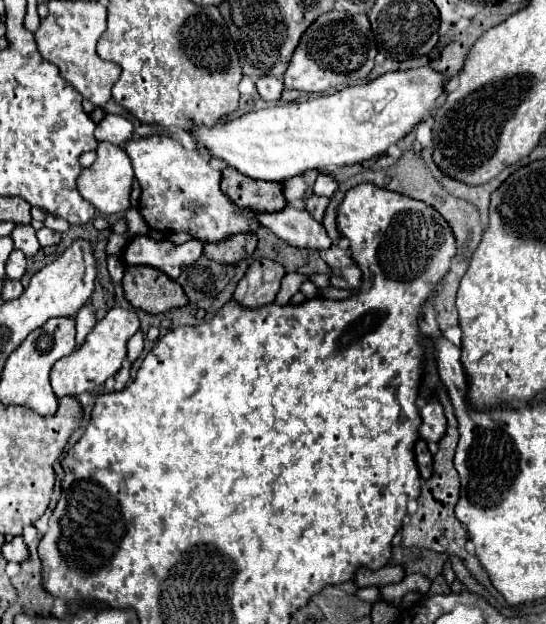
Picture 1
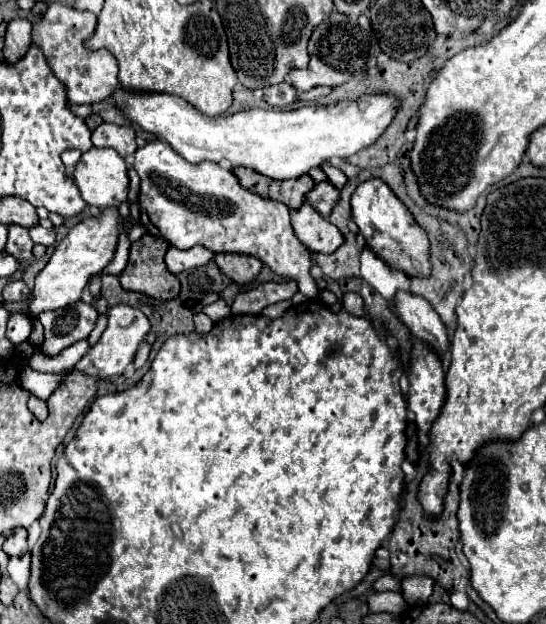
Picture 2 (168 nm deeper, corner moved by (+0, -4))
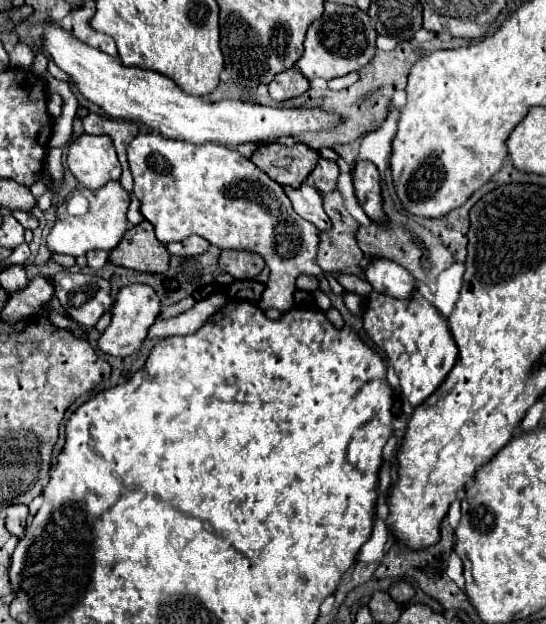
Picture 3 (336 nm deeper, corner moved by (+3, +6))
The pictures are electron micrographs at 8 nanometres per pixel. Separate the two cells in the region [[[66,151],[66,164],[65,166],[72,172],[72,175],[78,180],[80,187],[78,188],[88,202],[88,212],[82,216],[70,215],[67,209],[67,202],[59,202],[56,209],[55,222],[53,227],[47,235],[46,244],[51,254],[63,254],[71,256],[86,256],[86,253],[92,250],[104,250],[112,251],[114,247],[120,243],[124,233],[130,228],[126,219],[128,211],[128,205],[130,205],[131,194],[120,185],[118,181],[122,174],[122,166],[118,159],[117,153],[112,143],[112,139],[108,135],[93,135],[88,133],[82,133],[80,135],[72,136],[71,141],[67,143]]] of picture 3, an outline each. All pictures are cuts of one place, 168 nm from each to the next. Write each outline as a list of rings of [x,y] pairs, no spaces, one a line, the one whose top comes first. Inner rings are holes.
[[[82,133],[67,143],[65,166],[80,187],[96,190],[118,180],[122,166],[108,135]]]
[[[108,181],[100,189],[89,190],[79,187],[81,193],[90,206],[88,212],[82,216],[70,215],[67,209],[67,202],[59,202],[56,209],[55,222],[47,235],[46,244],[51,254],[63,254],[71,256],[86,256],[92,250],[112,251],[120,243],[124,233],[130,228],[126,219],[128,205],[130,205],[131,194],[120,185],[120,181]]]

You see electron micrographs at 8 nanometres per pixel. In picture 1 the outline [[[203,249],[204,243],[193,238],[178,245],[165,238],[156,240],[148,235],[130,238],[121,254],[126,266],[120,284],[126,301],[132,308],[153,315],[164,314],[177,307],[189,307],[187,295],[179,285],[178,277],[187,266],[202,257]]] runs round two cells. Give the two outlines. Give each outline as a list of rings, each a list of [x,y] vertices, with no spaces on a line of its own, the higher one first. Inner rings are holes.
[[[143,235],[130,238],[121,256],[128,266],[155,267],[155,270],[178,280],[187,266],[202,257],[203,249],[204,243],[193,238],[177,245],[165,238],[156,240]]]
[[[125,266],[124,277],[121,280],[126,301],[137,310],[146,314],[164,314],[174,308],[189,307],[187,295],[179,285],[178,280],[173,280],[161,270],[151,266]]]

